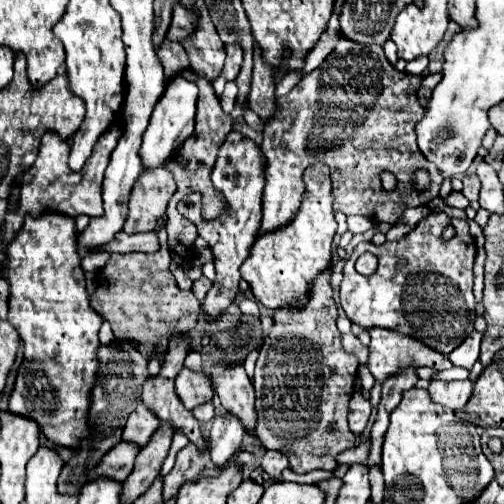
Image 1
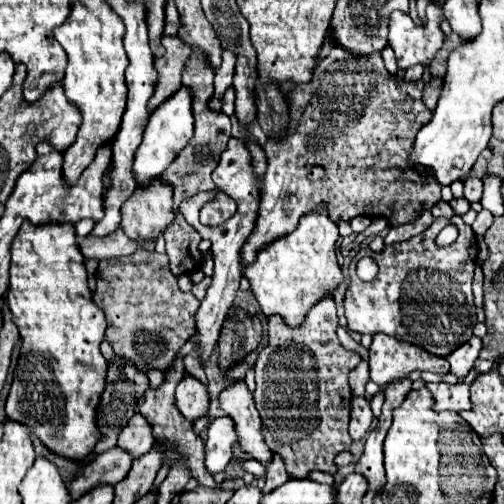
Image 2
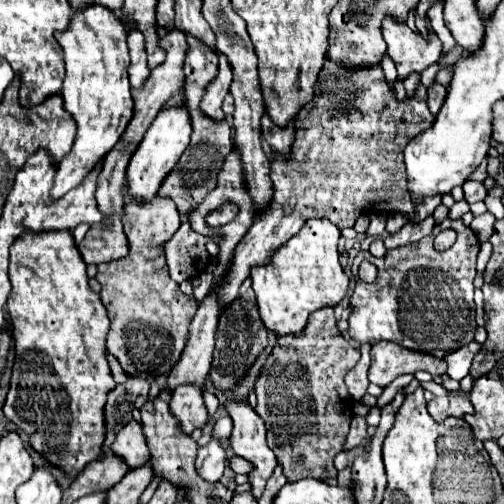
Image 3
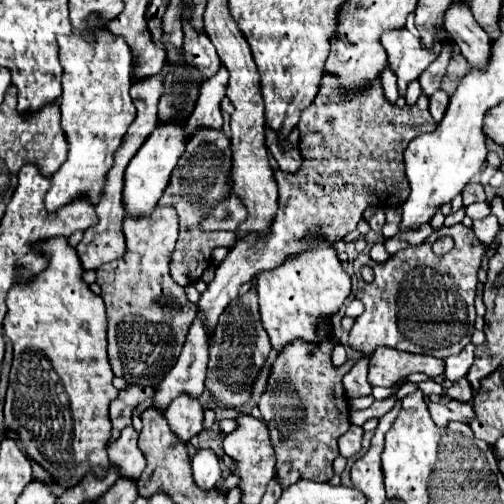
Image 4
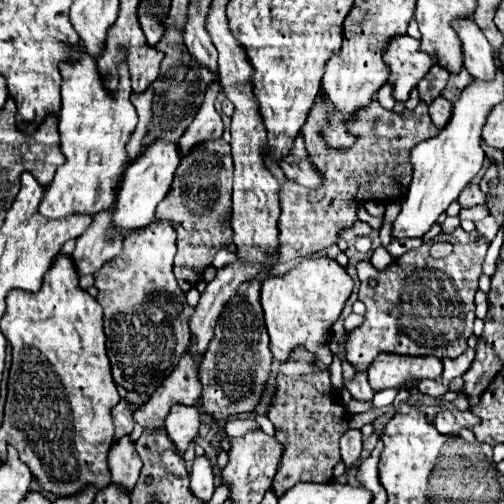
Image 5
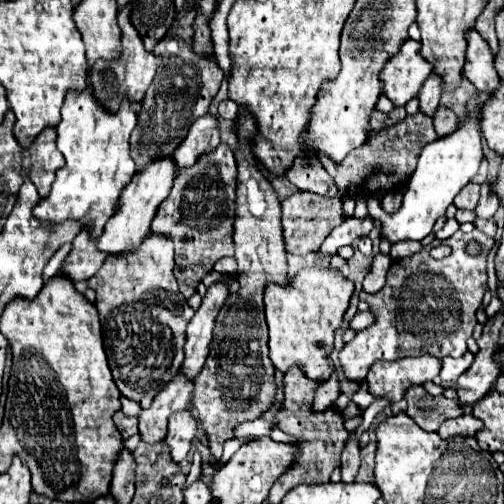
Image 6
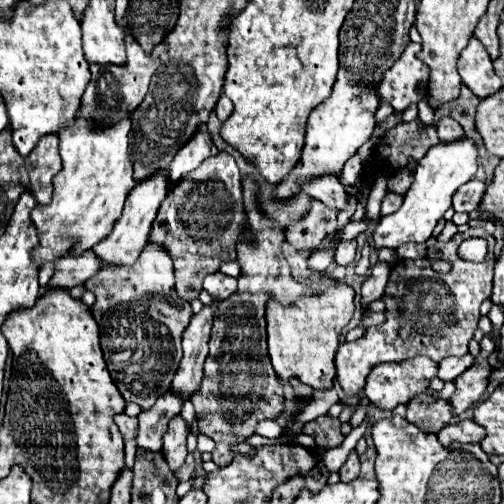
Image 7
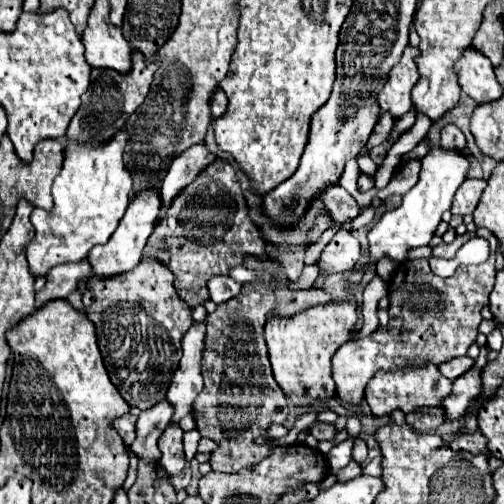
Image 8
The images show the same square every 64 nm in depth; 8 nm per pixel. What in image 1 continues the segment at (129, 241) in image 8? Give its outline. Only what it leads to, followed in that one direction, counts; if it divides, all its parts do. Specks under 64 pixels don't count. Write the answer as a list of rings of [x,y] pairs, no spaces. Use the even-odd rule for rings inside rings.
[[[176,76],[174,80],[168,82],[164,96],[158,100],[158,104],[152,112],[148,130],[144,132],[144,142],[140,148],[140,160],[142,160],[144,168],[156,168],[156,166],[168,162],[180,150],[180,144],[184,144],[184,140],[188,136],[192,136],[196,98],[198,98],[196,84],[188,82],[184,76]]]

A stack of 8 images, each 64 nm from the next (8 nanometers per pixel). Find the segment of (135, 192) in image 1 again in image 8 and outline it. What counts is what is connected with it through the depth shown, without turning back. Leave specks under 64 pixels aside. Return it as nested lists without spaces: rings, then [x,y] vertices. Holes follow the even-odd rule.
[[[142,258],[142,262],[134,270],[124,272],[120,276],[106,280],[90,278],[88,282],[88,290],[94,294],[94,304],[86,308],[86,316],[96,326],[96,338],[108,376],[122,394],[122,398],[130,406],[136,406],[140,410],[148,410],[164,400],[172,374],[176,372],[182,356],[182,338],[194,324],[192,310],[188,308],[188,304],[184,304],[184,300],[180,300],[172,282],[174,282],[172,272],[162,262],[156,262],[152,258]]]

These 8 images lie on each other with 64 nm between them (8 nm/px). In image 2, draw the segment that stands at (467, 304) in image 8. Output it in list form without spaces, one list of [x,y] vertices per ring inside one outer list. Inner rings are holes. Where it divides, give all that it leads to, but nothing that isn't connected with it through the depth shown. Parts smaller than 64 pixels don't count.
[[[460,216],[436,218],[424,234],[400,244],[390,244],[382,254],[372,252],[368,246],[360,248],[360,252],[350,262],[352,284],[344,298],[348,330],[370,336],[388,334],[402,342],[420,346],[430,354],[448,356],[472,338],[472,328],[476,324],[476,306],[472,296],[476,256],[478,240],[472,228],[466,226]],[[448,224],[454,224],[460,234],[452,246],[438,248],[434,238]],[[364,256],[374,258],[380,268],[372,282],[362,282],[356,276],[356,262]]]

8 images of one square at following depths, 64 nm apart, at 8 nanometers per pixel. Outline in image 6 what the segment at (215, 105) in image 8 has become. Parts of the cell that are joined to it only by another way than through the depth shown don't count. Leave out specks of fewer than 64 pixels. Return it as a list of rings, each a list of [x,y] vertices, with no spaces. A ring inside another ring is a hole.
[[[222,100],[220,106],[218,106],[218,114],[220,114],[220,118],[234,120],[236,114],[238,114],[238,104],[234,104],[232,100]]]

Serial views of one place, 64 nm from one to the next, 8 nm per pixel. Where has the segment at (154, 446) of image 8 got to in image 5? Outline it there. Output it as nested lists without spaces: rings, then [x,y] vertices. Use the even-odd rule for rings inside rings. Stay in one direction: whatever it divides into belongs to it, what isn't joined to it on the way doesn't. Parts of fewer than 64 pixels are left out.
[[[190,354],[182,356],[178,368],[156,388],[148,404],[134,412],[134,420],[148,432],[164,428],[164,418],[168,416],[172,404],[194,406],[200,398],[198,366]]]

